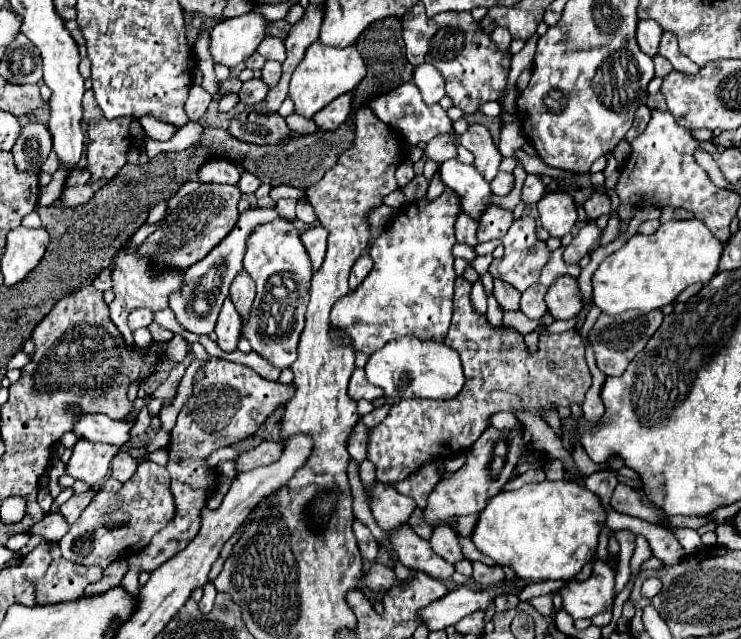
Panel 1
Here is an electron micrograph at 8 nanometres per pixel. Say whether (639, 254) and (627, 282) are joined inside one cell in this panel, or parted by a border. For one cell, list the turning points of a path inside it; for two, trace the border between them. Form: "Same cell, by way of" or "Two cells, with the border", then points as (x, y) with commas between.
Same cell, by way of (632, 270)

